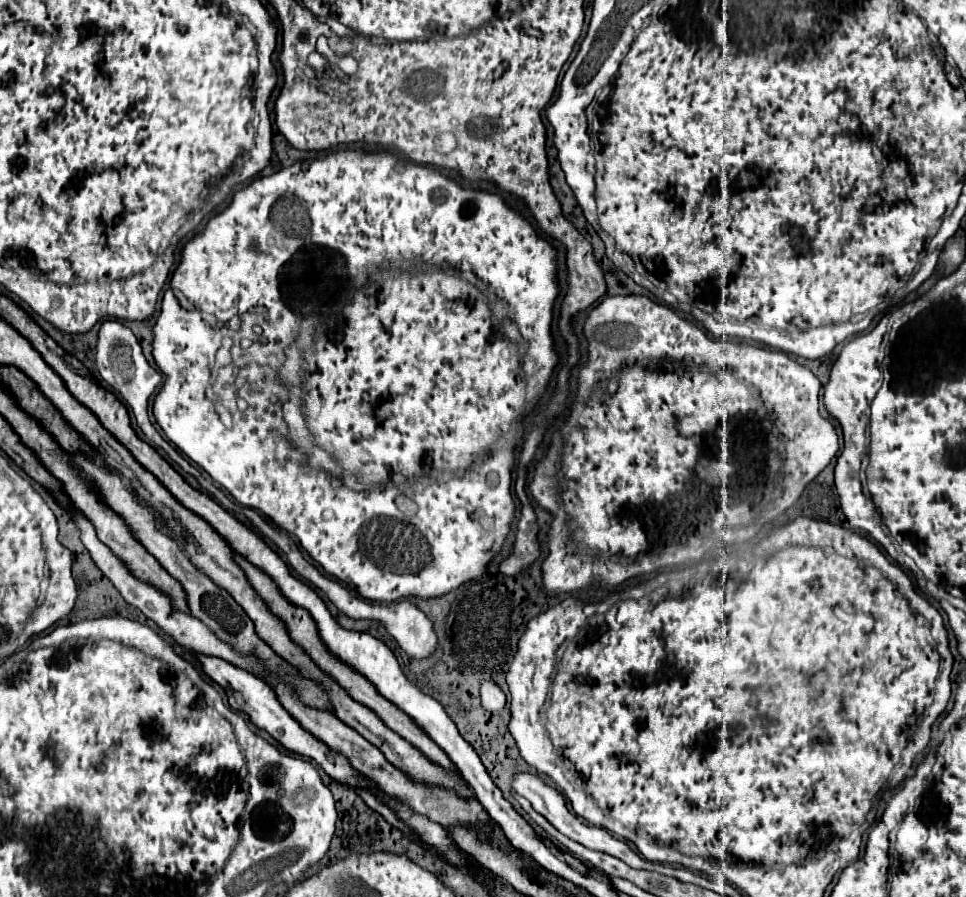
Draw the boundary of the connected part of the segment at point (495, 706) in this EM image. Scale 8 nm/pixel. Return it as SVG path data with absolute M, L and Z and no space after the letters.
M484 681L480 687L480 695L482 695L482 707L490 713L500 713L506 707L506 695L500 691L498 685Z

